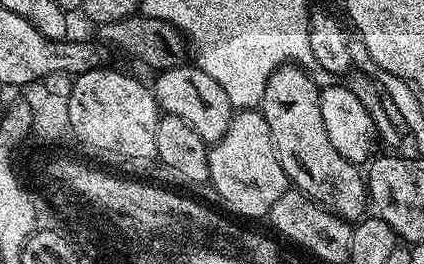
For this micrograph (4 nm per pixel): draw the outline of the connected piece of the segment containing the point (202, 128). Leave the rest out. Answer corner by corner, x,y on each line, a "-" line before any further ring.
184,63
174,69
158,72
155,78
157,82
152,82
151,88
153,98
157,101
162,114
179,115
179,119
183,119
183,123
187,123
187,127
191,127
191,131
195,131
195,135
199,135
206,143
215,143
223,139
223,135
227,135
235,106
231,103
231,99
227,99
227,91
223,91
223,87
219,87
219,83
215,83
215,79
207,75
207,71
197,68
196,64

